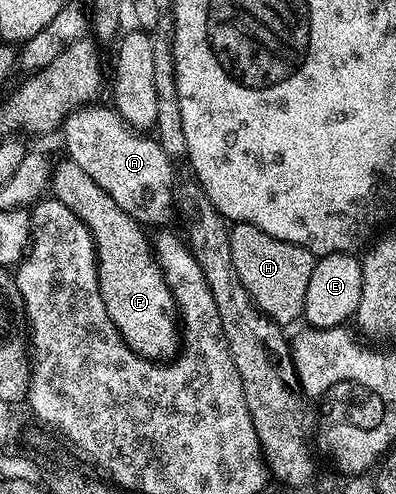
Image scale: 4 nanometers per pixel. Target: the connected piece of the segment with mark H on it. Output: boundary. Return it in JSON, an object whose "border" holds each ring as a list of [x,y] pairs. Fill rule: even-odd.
{"border":[[[246,223],[232,224],[229,240],[235,273],[239,273],[239,281],[243,281],[243,289],[247,289],[255,306],[282,325],[300,320],[305,314],[307,285],[311,282],[315,256],[291,241],[279,241],[279,237],[271,237],[271,233],[263,233],[263,229]]]}

